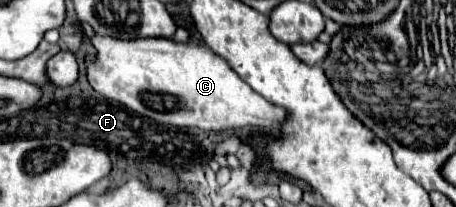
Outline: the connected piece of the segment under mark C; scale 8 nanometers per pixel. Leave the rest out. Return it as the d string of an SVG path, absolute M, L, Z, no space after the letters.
M93 36L91 44L97 50L95 64L87 66L89 84L109 100L115 100L137 114L151 118L167 126L195 126L203 130L231 130L241 126L257 126L265 130L277 128L285 120L285 110L269 104L263 96L251 90L231 68L207 46L175 44L165 38L143 38L143 40L117 40L105 36Z

